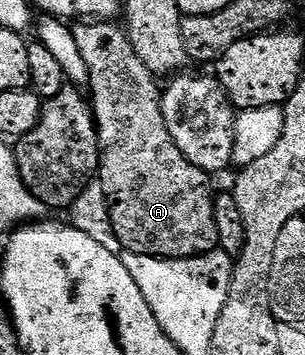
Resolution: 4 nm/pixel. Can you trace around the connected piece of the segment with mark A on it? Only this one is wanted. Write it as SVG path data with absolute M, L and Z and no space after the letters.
M82 21L79 27L73 28L76 46L80 49L80 54L84 57L84 62L88 67L88 98L93 106L94 118L97 120L98 141L99 141L99 165L97 172L97 182L102 184L104 189L104 197L108 201L108 213L112 221L112 229L118 238L119 248L123 252L131 251L137 255L147 255L148 257L156 257L157 259L191 259L197 255L206 255L209 251L218 247L218 230L216 229L216 221L214 220L214 201L216 191L210 188L212 183L211 176L200 170L196 165L192 165L192 161L188 161L188 157L184 157L184 153L180 153L180 149L176 149L176 141L172 141L172 133L168 133L168 125L164 121L164 113L160 102L160 87L157 87L155 76L144 65L144 61L140 61L140 57L136 57L136 49L132 49L132 41L130 36L117 22L114 21Z

